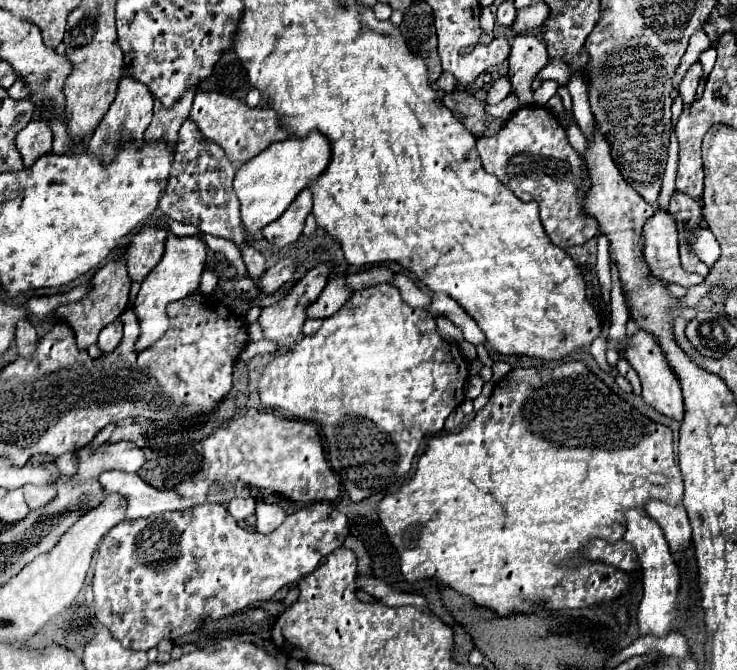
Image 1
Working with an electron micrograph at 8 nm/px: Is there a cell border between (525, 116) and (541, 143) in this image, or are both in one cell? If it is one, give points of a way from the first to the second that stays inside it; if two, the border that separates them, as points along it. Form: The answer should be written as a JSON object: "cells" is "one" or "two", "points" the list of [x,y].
{"cells":"one","points":[[533,125]]}

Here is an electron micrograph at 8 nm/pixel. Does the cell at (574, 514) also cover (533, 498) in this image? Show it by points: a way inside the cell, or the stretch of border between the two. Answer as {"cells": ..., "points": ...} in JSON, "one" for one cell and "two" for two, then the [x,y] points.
{"cells":"one","points":[[559,512]]}

